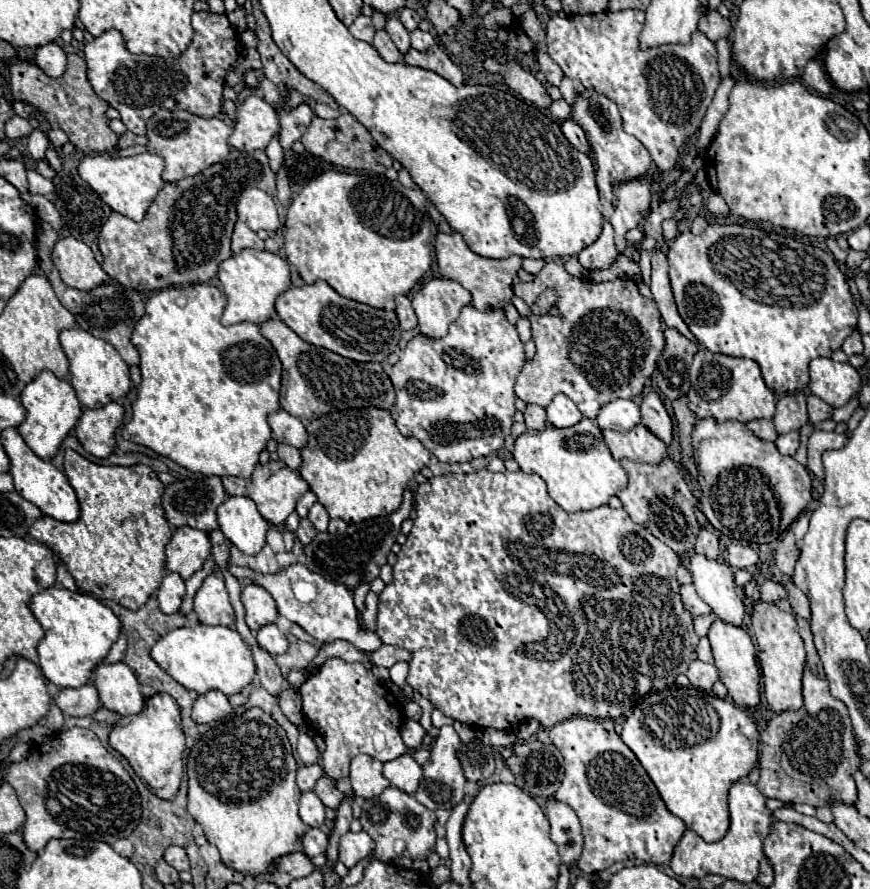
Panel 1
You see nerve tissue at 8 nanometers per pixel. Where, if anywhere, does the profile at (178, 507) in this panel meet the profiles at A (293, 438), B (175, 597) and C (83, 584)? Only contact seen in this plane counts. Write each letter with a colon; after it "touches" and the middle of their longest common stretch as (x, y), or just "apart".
A: apart
B: apart
C: touches (163, 510)

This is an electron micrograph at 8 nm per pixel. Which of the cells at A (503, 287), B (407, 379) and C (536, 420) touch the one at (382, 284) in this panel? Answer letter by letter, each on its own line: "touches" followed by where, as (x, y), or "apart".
A: touches (433, 241)
B: apart
C: apart

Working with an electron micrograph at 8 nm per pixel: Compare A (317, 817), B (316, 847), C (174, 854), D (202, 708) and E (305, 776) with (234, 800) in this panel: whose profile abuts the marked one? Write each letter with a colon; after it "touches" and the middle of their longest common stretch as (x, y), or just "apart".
A: touches (299, 813)
B: touches (301, 839)
C: apart
D: touches (221, 719)
E: touches (296, 778)

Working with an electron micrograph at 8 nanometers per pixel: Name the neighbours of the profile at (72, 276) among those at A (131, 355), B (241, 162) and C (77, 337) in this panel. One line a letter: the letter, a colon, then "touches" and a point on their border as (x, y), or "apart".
A: touches (61, 278)
B: touches (105, 272)
C: apart

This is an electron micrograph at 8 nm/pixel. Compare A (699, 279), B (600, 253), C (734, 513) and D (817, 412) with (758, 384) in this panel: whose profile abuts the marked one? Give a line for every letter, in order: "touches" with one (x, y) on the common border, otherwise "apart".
A: touches (743, 357)
B: apart
C: touches (722, 422)
D: apart

